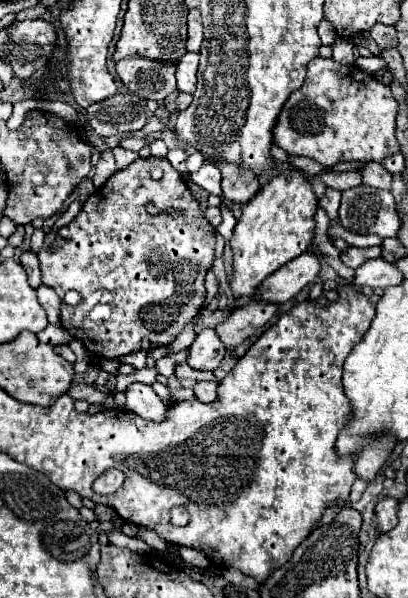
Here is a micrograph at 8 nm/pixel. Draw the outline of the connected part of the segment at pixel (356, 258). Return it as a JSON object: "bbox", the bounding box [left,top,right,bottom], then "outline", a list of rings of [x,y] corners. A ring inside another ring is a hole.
{"bbox":[340,246,382,268],"outline":[[[350,246],[344,252],[340,252],[340,258],[348,268],[358,268],[366,260],[380,258],[380,254],[382,254],[380,250],[382,250],[380,246],[372,246],[372,248],[354,248],[354,246]]]}

